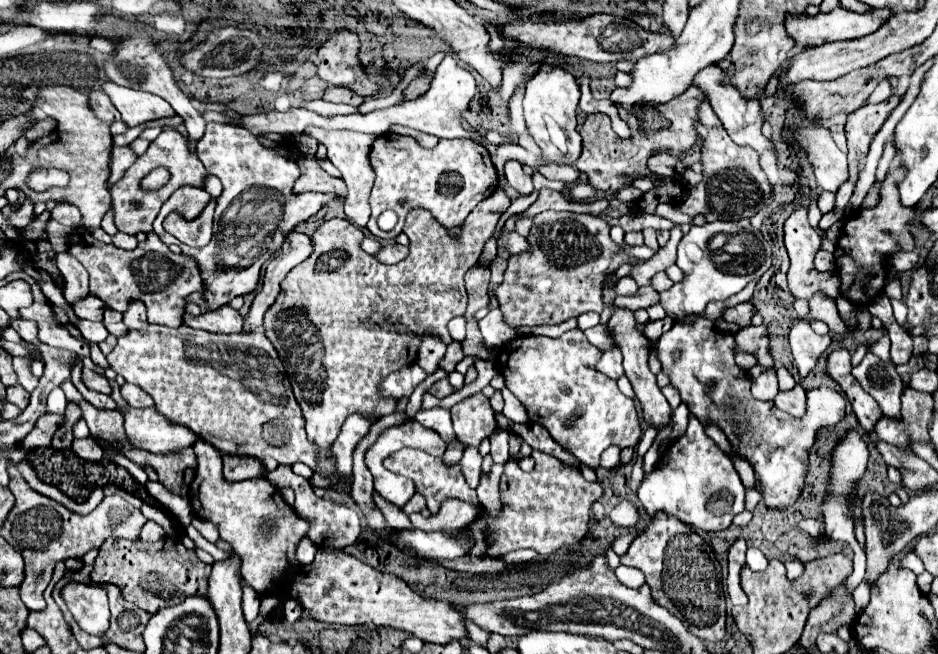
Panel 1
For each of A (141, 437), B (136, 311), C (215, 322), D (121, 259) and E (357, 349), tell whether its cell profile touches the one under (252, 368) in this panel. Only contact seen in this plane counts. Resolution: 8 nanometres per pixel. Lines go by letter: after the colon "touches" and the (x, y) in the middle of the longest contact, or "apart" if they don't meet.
A: touches (175, 422)
B: touches (139, 328)
C: touches (210, 331)
D: touches (165, 324)
E: touches (292, 390)

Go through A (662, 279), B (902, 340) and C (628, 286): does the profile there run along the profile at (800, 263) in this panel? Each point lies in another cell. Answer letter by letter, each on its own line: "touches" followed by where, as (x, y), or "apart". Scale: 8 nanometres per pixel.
A: apart
B: apart
C: apart

